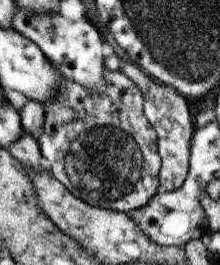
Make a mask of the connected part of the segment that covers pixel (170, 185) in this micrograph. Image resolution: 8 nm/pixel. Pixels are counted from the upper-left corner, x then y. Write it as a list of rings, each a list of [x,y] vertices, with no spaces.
[[[156,81],[150,84],[145,95],[144,112],[157,132],[161,154],[161,186],[165,187],[166,191],[174,191],[182,187],[190,169],[193,135],[196,133],[191,111],[188,98],[178,93],[172,86]]]

